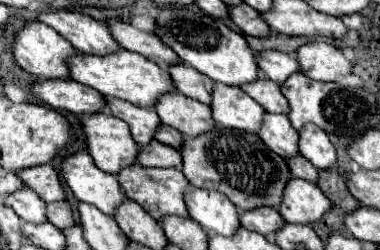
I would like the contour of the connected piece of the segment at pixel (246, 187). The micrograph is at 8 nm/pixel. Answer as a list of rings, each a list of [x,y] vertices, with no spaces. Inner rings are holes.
[[[214,126],[196,138],[186,136],[184,146],[180,146],[180,154],[182,174],[192,186],[226,194],[238,210],[254,210],[260,206],[278,208],[282,202],[282,190],[292,178],[284,158],[268,150],[256,134],[248,134],[244,130]]]

